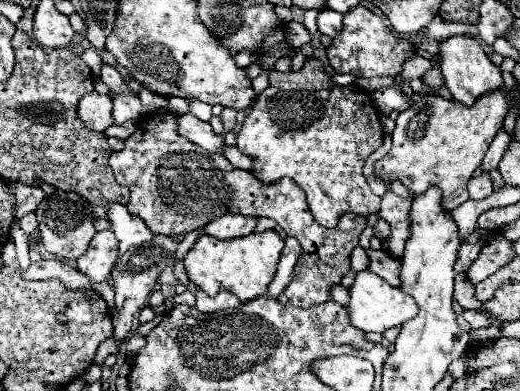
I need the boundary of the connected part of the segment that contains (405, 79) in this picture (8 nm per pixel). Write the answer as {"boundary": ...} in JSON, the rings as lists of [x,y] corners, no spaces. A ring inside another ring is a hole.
{"boundary":[[[414,55],[412,59],[408,59],[408,61],[404,63],[404,69],[402,69],[402,73],[400,73],[402,83],[410,83],[412,79],[424,79],[426,71],[430,71],[430,69],[432,69],[432,61],[424,59],[424,57],[420,57],[420,55]]]}

